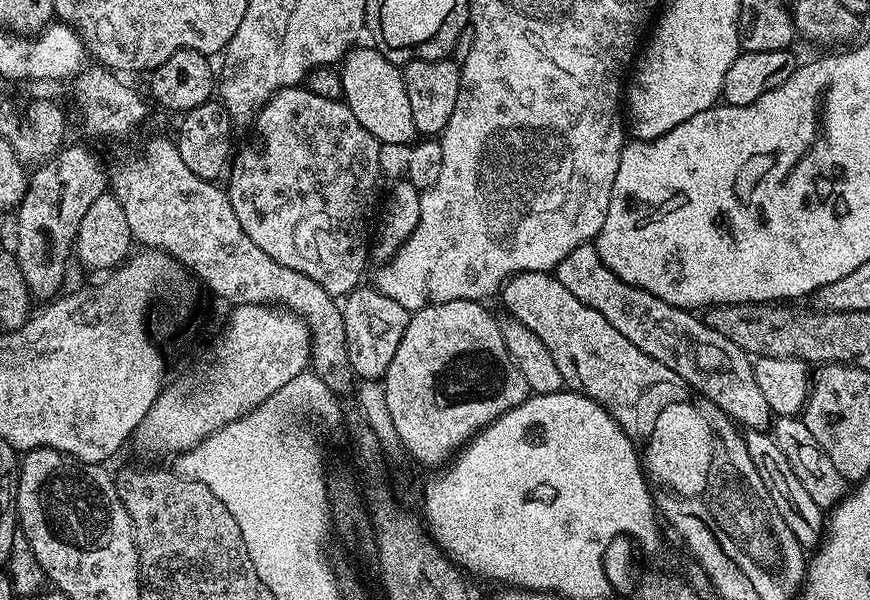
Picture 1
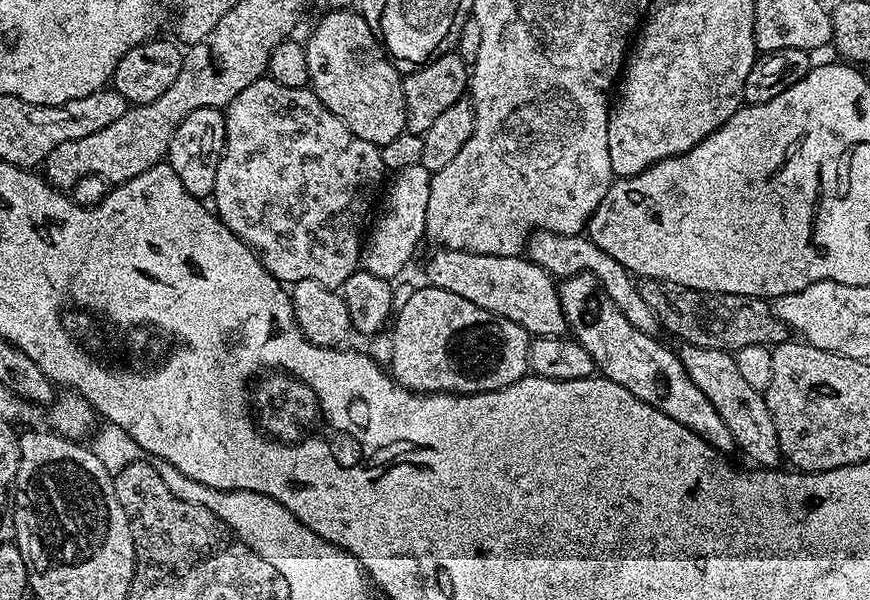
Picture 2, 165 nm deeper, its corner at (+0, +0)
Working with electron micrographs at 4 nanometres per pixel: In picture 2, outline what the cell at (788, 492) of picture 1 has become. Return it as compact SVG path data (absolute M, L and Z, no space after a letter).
M588 272L563 277L558 284L558 295L571 339L590 354L599 375L610 382L618 382L618 386L622 386L622 390L630 390L636 400L662 410L662 414L674 418L674 422L682 422L682 426L701 436L719 452L728 454L736 448L730 430L726 430L726 422L722 422L718 410L710 406L710 398L694 386L679 355L659 344L655 335L638 330L638 326L630 326L630 322L626 322L626 314L610 302L594 277Z

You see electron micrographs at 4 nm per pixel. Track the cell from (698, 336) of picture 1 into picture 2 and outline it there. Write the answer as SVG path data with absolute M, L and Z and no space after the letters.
M534 231L528 236L526 256L553 278L588 272L600 283L600 289L610 298L610 302L614 302L614 306L618 306L618 310L626 314L626 322L630 322L630 326L638 326L638 330L649 334L657 331L656 315L650 310L650 306L646 306L646 302L642 302L639 287L634 283L633 277L587 235L559 236L553 232Z

